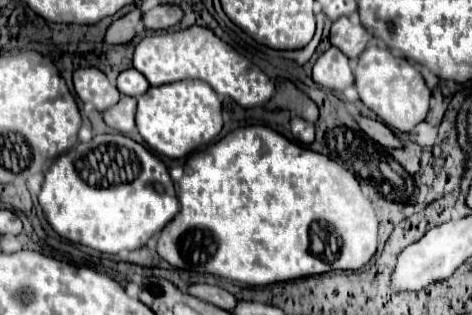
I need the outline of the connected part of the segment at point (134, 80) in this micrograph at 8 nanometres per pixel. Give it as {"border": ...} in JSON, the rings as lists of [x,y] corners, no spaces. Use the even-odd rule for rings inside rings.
{"border":[[[126,69],[118,75],[118,91],[122,95],[130,95],[130,97],[140,97],[148,91],[150,83],[146,81],[146,77],[142,73],[138,73],[136,69]]]}

